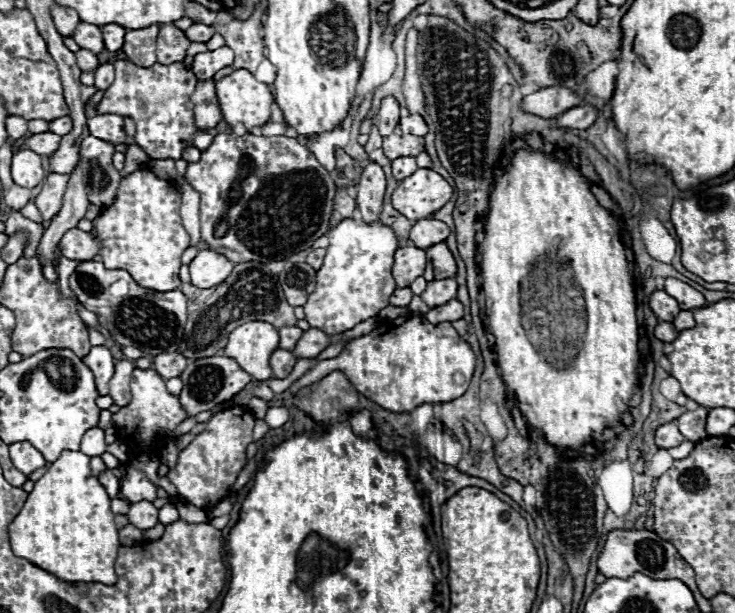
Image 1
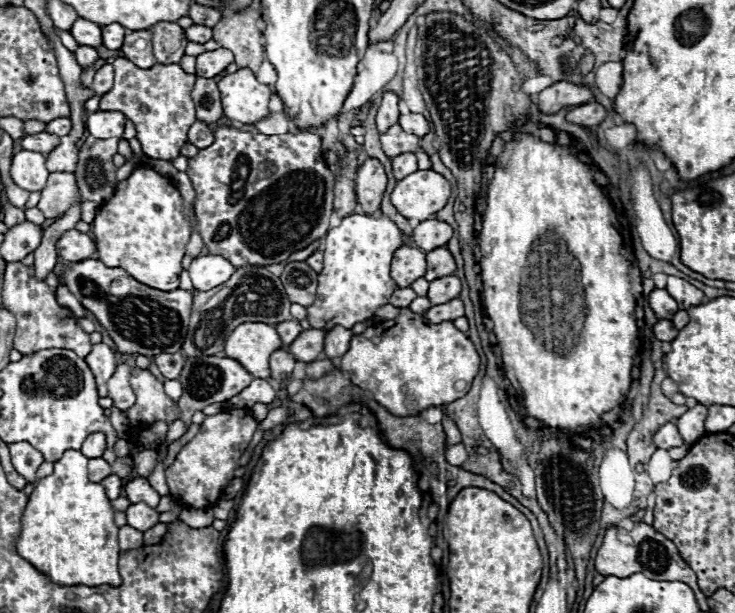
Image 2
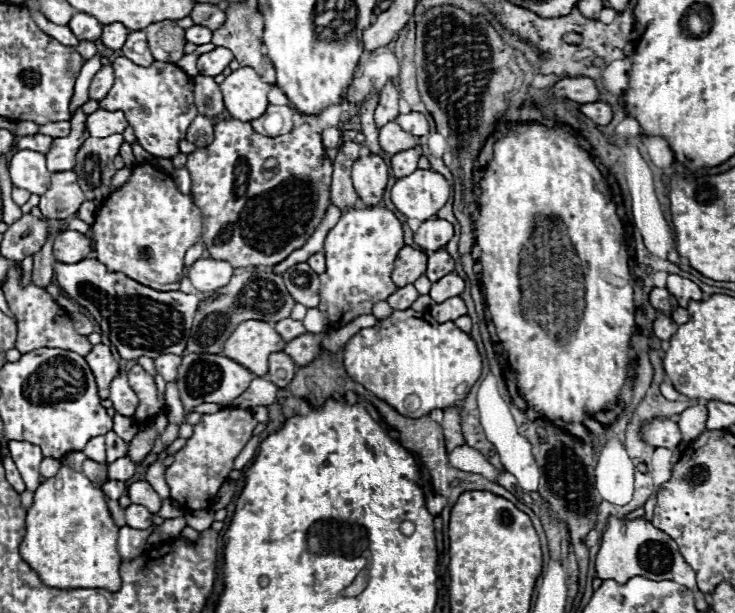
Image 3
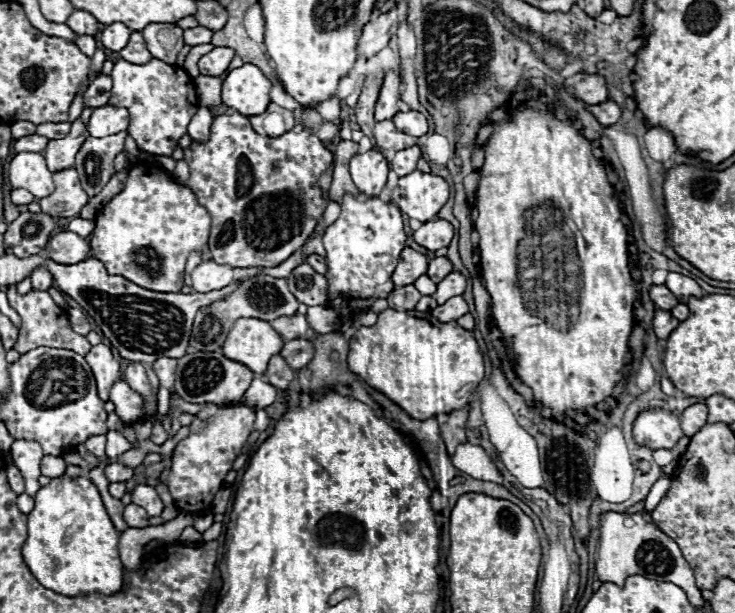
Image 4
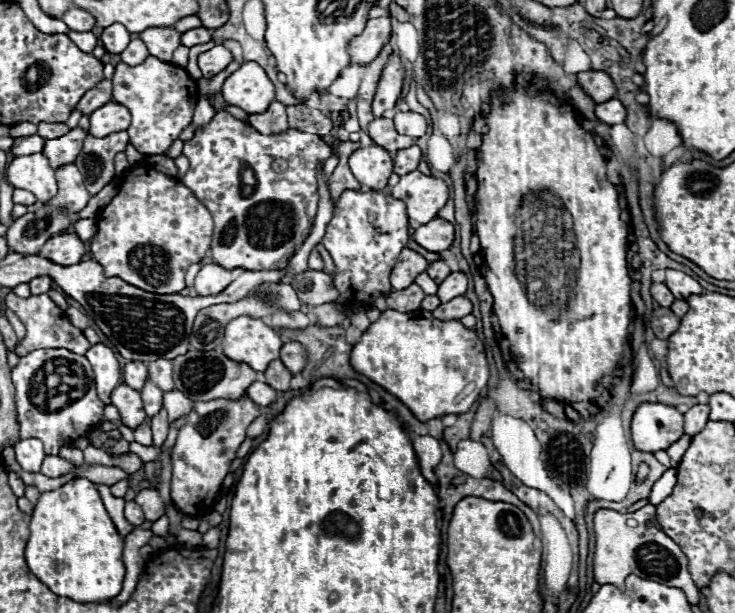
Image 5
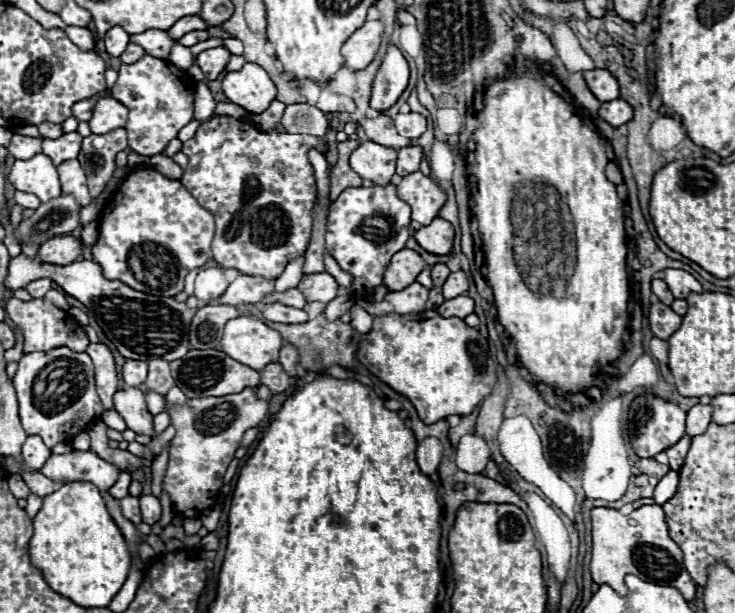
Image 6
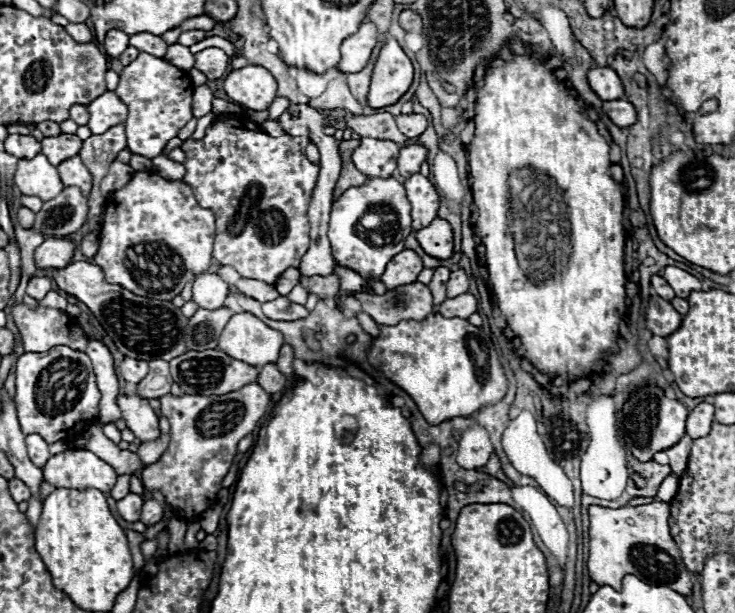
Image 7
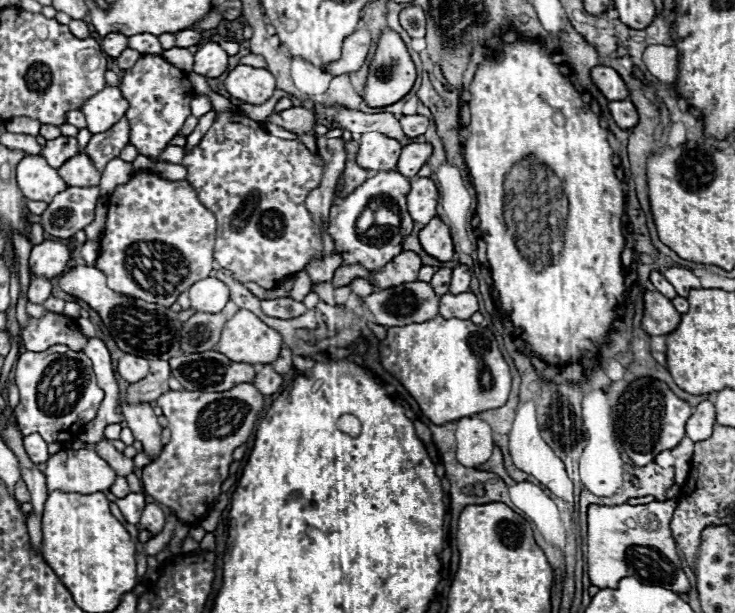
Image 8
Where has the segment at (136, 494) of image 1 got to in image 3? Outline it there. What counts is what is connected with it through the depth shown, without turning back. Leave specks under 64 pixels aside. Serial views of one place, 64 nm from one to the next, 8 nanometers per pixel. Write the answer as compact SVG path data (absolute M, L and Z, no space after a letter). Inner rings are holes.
M140 480L140 482L134 482L130 484L128 488L128 498L132 500L132 504L140 504L140 506L146 506L150 512L158 512L160 506L162 506L162 500L160 496L152 490L152 486L146 482L146 480Z

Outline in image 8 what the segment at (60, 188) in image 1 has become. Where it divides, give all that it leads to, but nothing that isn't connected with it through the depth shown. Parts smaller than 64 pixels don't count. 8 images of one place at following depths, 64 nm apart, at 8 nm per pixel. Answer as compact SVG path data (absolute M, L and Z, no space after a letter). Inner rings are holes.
M78 154L70 160L66 160L58 168L58 174L62 176L62 180L66 180L68 186L82 184L82 188L90 188L100 182L100 172L96 172L96 168L92 166L92 162L88 160L86 154Z

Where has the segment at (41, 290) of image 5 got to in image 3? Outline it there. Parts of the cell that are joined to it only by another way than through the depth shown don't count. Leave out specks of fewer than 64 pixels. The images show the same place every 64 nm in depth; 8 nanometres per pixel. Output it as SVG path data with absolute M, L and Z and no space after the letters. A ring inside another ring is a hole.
M54 230L50 232L50 236L46 238L46 244L42 246L40 252L34 254L34 270L32 270L32 282L36 286L48 286L54 274L54 264L58 260L54 260L54 252L52 252L52 244L54 244L54 236L58 236L62 230Z

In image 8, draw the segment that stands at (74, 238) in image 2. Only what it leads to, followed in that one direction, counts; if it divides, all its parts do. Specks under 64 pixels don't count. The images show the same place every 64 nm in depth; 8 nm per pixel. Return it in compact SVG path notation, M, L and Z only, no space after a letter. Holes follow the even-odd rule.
M44 240L30 252L30 268L34 276L42 276L48 280L60 276L66 270L68 260L70 260L70 248L56 240Z

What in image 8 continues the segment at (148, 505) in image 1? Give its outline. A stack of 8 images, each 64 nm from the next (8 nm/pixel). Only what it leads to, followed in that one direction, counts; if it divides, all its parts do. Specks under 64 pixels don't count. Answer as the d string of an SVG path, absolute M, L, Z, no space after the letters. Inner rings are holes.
M130 492L126 498L116 500L116 506L130 524L138 524L142 508L146 506L146 496L142 492Z

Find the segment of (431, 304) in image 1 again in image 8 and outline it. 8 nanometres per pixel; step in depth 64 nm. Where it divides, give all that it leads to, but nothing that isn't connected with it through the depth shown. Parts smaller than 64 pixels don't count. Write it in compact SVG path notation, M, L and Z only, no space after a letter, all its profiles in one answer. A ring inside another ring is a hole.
M456 266L452 270L452 280L450 280L450 292L458 294L458 292L466 292L470 286L470 270L468 266Z

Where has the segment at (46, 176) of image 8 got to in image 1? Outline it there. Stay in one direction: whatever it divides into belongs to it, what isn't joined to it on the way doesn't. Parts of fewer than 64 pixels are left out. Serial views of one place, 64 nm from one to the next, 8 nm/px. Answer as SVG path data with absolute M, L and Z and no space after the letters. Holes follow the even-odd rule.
M22 150L22 152L14 154L14 158L12 158L12 178L22 188L36 188L44 178L40 154L36 154L32 150Z

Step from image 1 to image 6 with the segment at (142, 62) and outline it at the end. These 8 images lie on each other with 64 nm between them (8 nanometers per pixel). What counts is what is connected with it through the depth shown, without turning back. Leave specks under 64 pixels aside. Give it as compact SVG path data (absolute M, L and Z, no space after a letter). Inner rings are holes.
M128 44L128 48L126 48L126 52L120 56L122 58L122 62L124 64L134 64L134 62L138 62L142 56L144 56L146 52L144 52L144 48L142 46L138 46L138 44Z

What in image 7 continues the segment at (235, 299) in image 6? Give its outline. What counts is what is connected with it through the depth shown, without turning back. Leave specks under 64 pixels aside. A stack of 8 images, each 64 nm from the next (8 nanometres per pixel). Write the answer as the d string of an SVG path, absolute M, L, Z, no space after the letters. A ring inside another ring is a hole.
M240 278L236 284L234 284L234 290L244 294L244 296L250 296L258 302L262 300L274 300L274 296L278 296L276 288L272 284L266 284L262 280L252 280L252 278Z

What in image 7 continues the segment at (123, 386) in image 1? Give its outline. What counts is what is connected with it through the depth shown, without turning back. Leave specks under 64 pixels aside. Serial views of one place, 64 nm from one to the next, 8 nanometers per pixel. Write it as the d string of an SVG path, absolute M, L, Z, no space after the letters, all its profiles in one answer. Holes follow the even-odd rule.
M120 394L116 402L122 410L122 418L126 420L128 428L136 434L136 438L140 438L142 442L150 442L160 436L158 416L154 414L146 398L138 394Z

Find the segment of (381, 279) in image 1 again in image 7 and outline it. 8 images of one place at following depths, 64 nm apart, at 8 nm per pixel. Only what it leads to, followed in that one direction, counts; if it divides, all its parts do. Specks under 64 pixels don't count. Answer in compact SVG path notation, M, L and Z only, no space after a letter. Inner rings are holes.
M370 178L364 186L354 186L348 188L338 200L334 200L332 204L332 214L330 214L330 230L328 230L328 238L330 238L330 250L334 260L344 266L350 268L354 272L358 272L362 276L364 282L374 280L378 282L386 264L392 260L392 256L396 256L398 252L404 250L404 240L410 234L410 204L406 200L406 192L402 182L394 180L394 178ZM366 212L394 212L396 214L396 222L390 222L390 236L384 236L378 230L366 230L360 226L360 218Z

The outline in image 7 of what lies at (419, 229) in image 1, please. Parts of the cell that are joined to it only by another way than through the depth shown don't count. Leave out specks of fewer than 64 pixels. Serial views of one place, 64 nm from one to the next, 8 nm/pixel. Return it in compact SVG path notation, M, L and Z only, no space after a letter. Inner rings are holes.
M434 218L430 226L420 228L416 240L424 248L424 252L434 258L446 260L452 256L452 228L442 218Z

